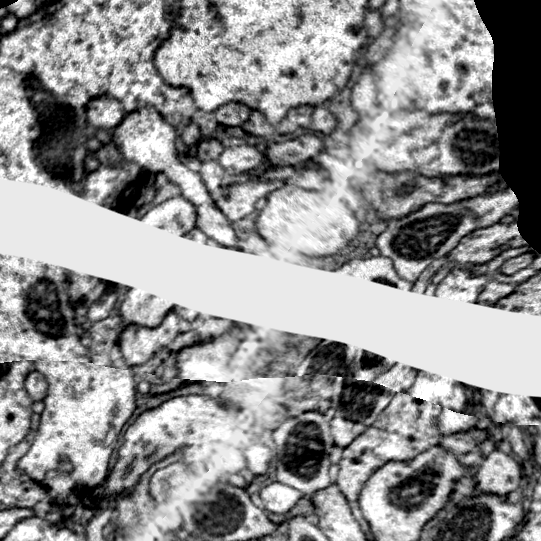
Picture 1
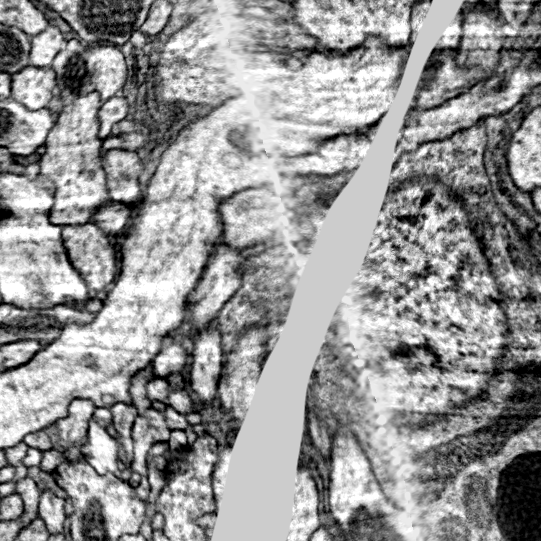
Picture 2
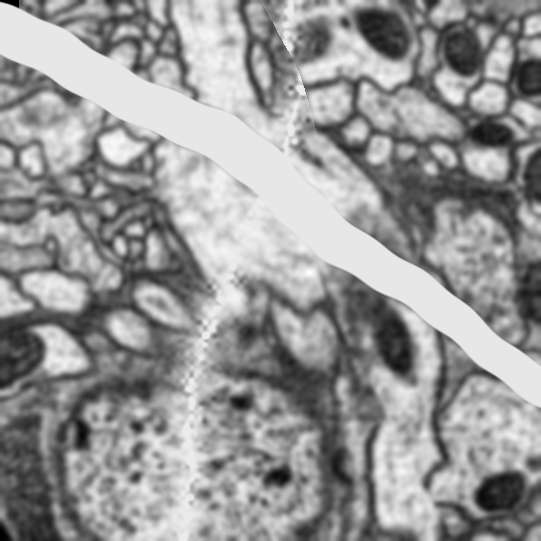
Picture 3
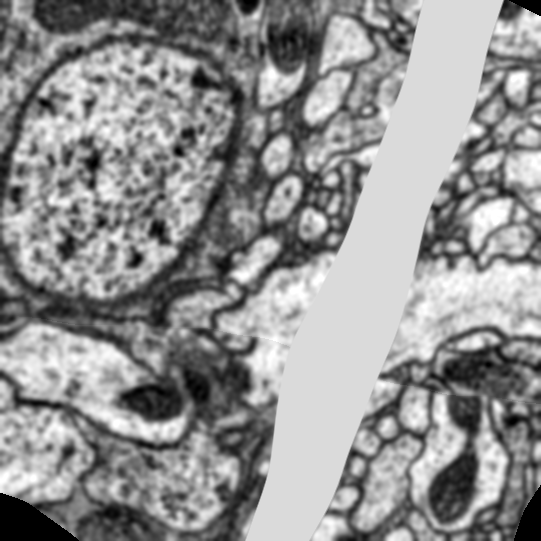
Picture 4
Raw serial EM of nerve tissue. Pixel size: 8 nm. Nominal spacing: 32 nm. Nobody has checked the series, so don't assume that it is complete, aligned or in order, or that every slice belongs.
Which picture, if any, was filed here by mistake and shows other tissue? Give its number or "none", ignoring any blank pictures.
1

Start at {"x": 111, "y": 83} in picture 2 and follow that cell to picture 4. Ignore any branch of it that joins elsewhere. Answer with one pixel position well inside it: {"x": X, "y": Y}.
{"x": 324, "y": 540}

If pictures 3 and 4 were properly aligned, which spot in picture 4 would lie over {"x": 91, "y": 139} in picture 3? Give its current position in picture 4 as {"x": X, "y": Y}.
{"x": 517, "y": 192}

